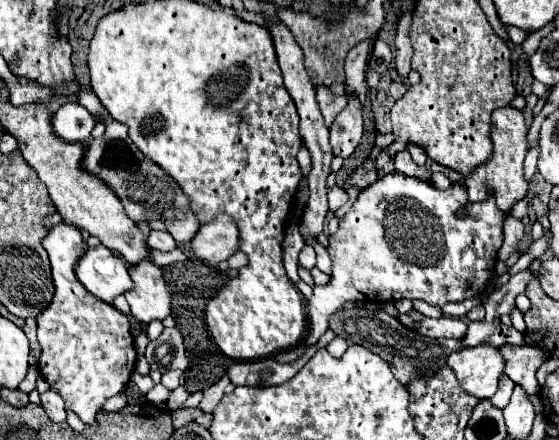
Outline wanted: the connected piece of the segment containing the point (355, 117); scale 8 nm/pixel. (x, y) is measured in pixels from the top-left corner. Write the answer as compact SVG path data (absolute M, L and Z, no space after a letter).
M350 99L346 109L334 119L330 127L330 147L336 157L350 157L362 139L362 107Z

